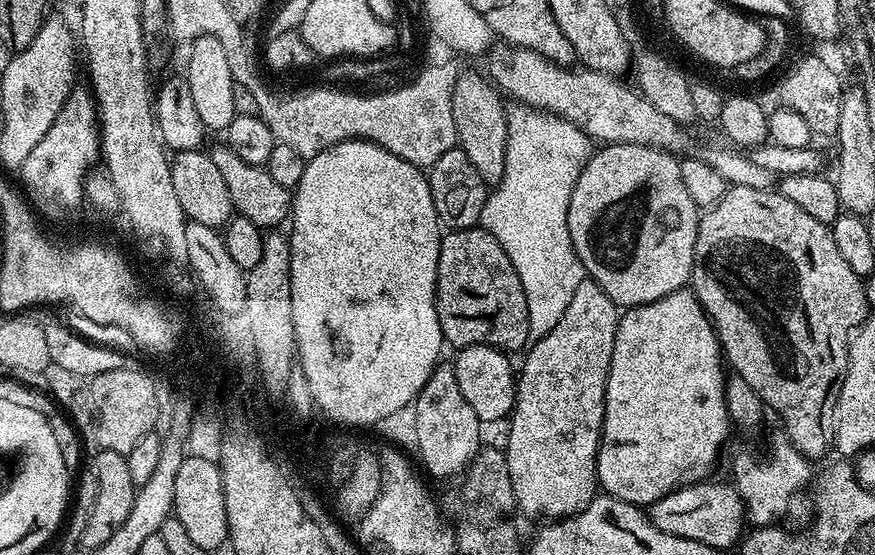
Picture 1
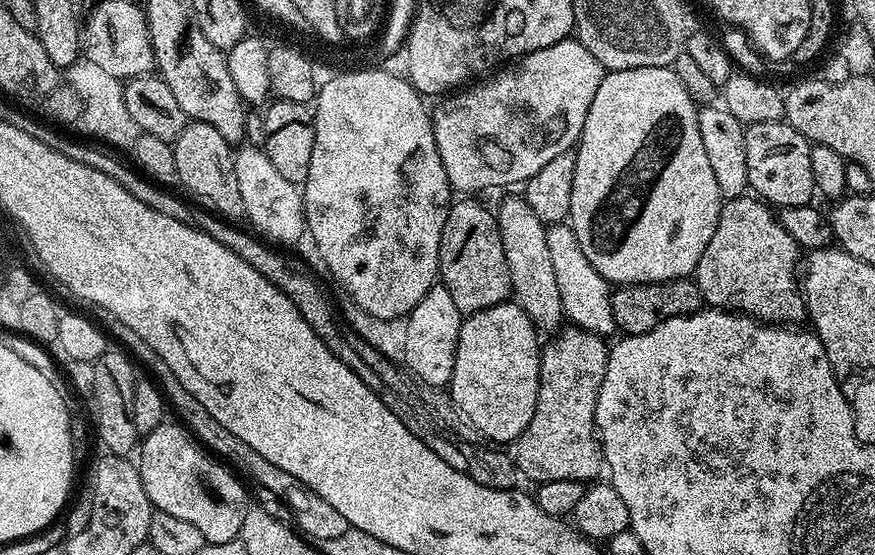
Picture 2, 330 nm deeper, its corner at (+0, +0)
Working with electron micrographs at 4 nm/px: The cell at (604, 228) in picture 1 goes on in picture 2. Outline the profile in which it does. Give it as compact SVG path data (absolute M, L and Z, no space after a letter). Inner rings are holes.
M642 66L634 70L608 72L594 93L594 102L590 102L590 110L586 114L586 122L574 151L574 190L570 194L568 220L578 238L578 246L582 246L582 254L586 254L590 266L594 266L594 270L598 270L598 274L602 274L602 278L612 286L653 284L691 277L698 266L698 258L702 258L702 250L706 250L706 242L714 238L722 197L718 182L714 179L714 170L706 158L706 149L702 146L702 134L698 134L698 105L692 101L690 94L686 94L686 86L682 86L675 67Z

